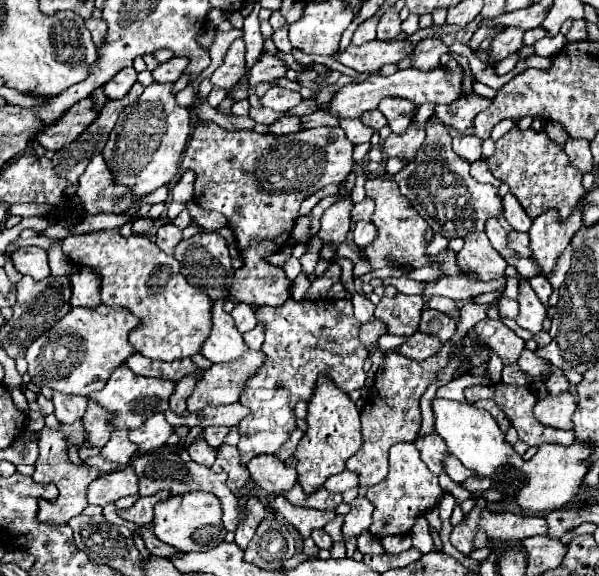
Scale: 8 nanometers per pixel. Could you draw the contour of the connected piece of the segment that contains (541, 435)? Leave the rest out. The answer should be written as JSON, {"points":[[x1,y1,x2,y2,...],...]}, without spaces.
{"points":[[502,382,490,384,490,386,470,386,470,388,466,388,464,396,466,396,466,400,468,400,470,404,474,404,478,398,494,400,494,402,500,406,500,410,510,418,512,426,518,430,520,440,526,442,528,446,540,446,540,444,546,444,546,442,554,442,554,444,564,444,564,446,568,446,568,444,574,442,574,432,572,432,572,430,548,428,548,426,540,424,540,422,534,418,532,408,534,408,534,404,536,404,536,396,534,396,534,392,532,392,530,386,514,386,514,384,502,384]]}

